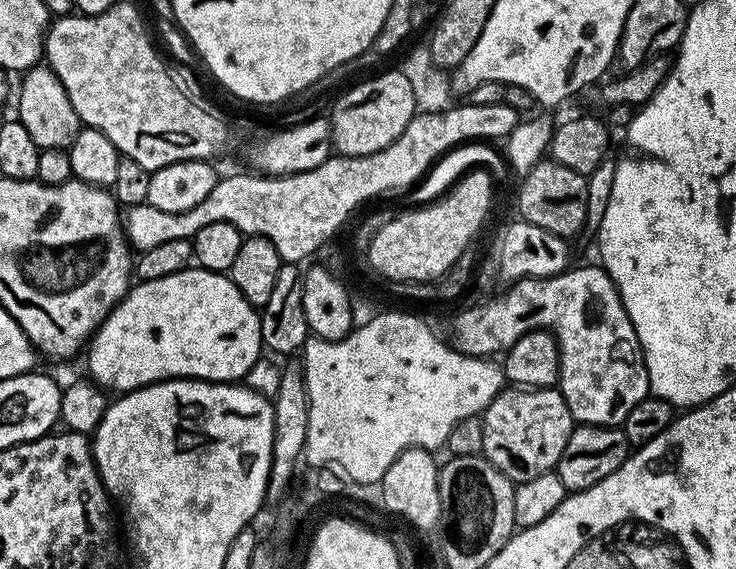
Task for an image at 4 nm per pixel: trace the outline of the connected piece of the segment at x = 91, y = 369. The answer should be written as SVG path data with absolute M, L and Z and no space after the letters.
M189 266L182 269L180 272L175 272L174 274L166 274L166 278L154 278L153 280L142 280L136 283L133 283L129 287L128 292L120 299L113 308L111 314L104 321L100 323L99 328L96 329L96 335L92 337L90 343L87 345L86 353L88 352L88 372L87 374L100 388L104 390L110 390L113 388L113 393L123 394L126 392L132 392L135 388L144 388L147 384L158 384L161 380L174 380L177 378L191 378L194 380L211 380L213 382L240 382L247 377L248 372L254 366L256 360L261 359L262 356L262 341L260 338L260 312L257 309L252 307L250 302L246 302L246 298L242 298L242 294L238 290L238 286L234 286L231 275L222 273L222 272L211 272L205 268L199 266Z

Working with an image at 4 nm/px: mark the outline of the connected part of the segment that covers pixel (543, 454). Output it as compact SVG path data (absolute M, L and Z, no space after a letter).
M556 386L505 387L482 413L483 420L484 433L480 436L480 444L484 447L484 459L489 460L507 480L516 484L530 482L530 478L538 478L538 474L553 471L562 458L562 450L566 450L566 442L574 427L568 404Z

